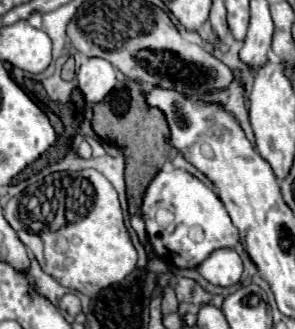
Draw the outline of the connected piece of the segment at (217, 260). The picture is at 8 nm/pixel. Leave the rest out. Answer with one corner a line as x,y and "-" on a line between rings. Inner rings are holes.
216,249
198,265
198,273
212,285
230,287
240,281
242,259
234,249

